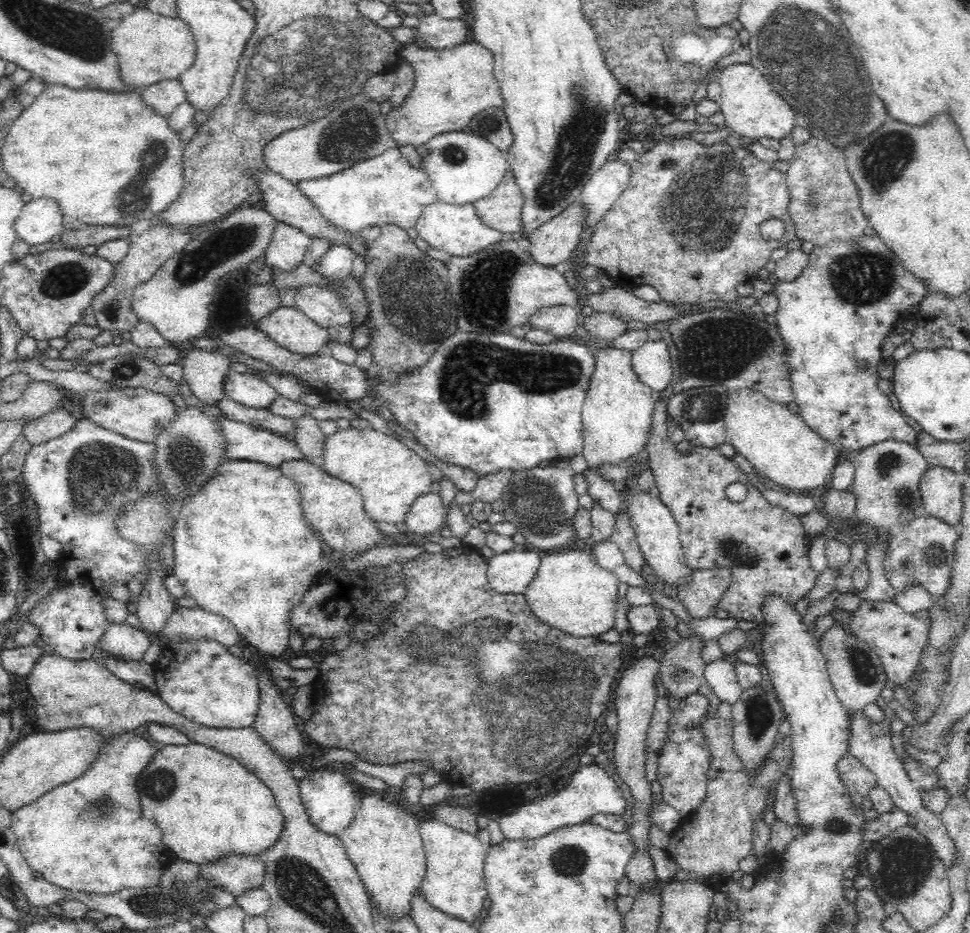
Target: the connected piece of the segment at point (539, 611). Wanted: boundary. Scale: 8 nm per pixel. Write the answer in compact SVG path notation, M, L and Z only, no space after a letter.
M582 543L543 553L538 570L522 595L542 623L569 636L598 637L616 626L620 584L616 574L595 563L592 550Z

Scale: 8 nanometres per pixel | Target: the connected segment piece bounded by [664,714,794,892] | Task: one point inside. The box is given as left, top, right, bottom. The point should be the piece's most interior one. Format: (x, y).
(710, 842)

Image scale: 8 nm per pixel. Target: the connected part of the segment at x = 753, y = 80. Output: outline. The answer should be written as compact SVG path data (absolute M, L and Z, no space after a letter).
M733 64L720 74L720 106L725 125L739 134L743 140L772 138L781 141L794 128L793 108L773 89L759 69L752 64Z

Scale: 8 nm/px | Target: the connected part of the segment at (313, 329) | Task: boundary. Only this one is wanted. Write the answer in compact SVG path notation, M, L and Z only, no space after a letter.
M284 305L258 321L258 330L280 347L311 357L327 353L328 329L314 323L296 307Z

